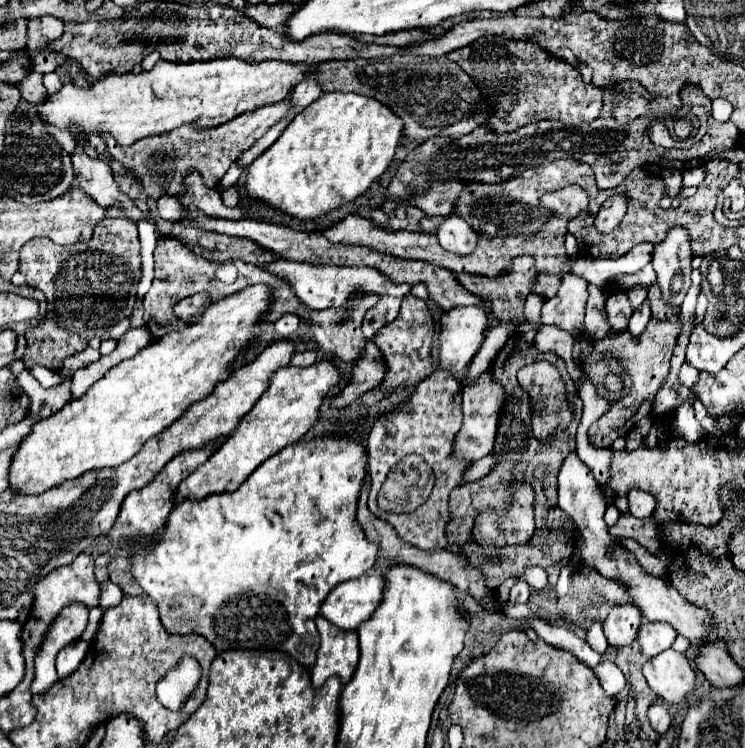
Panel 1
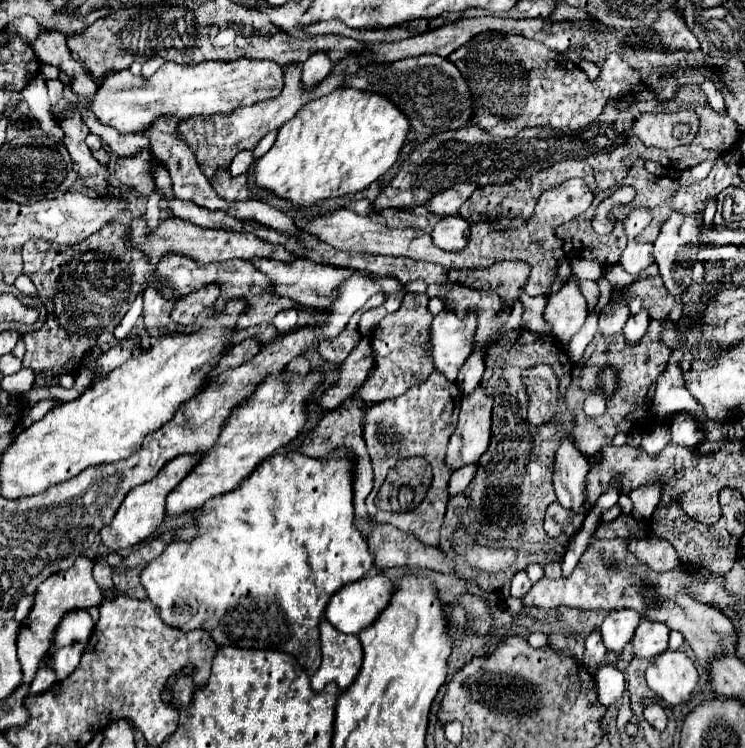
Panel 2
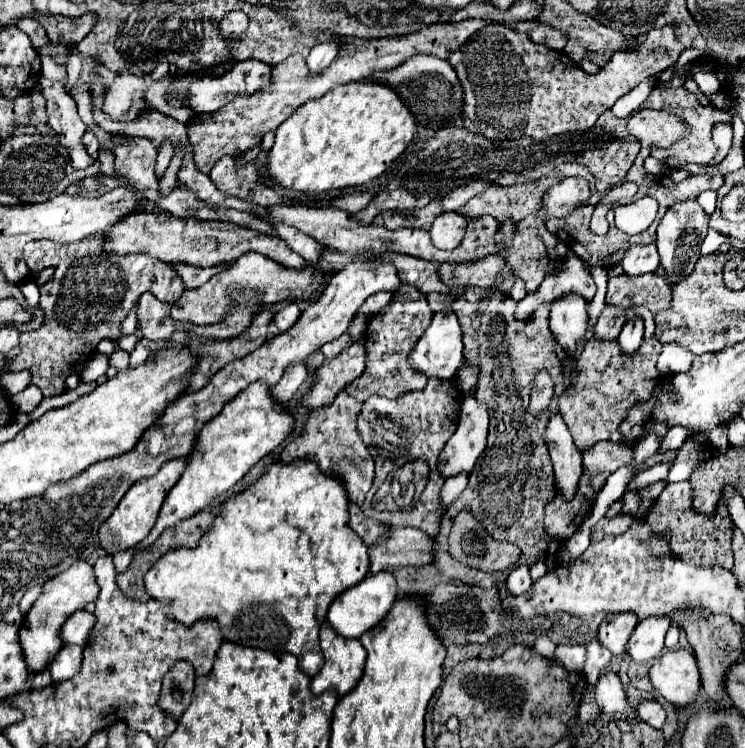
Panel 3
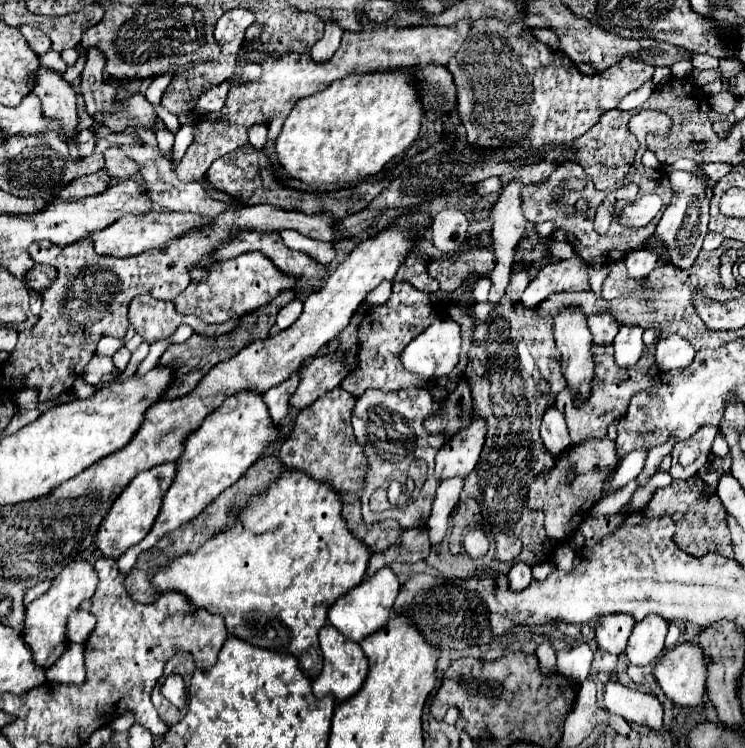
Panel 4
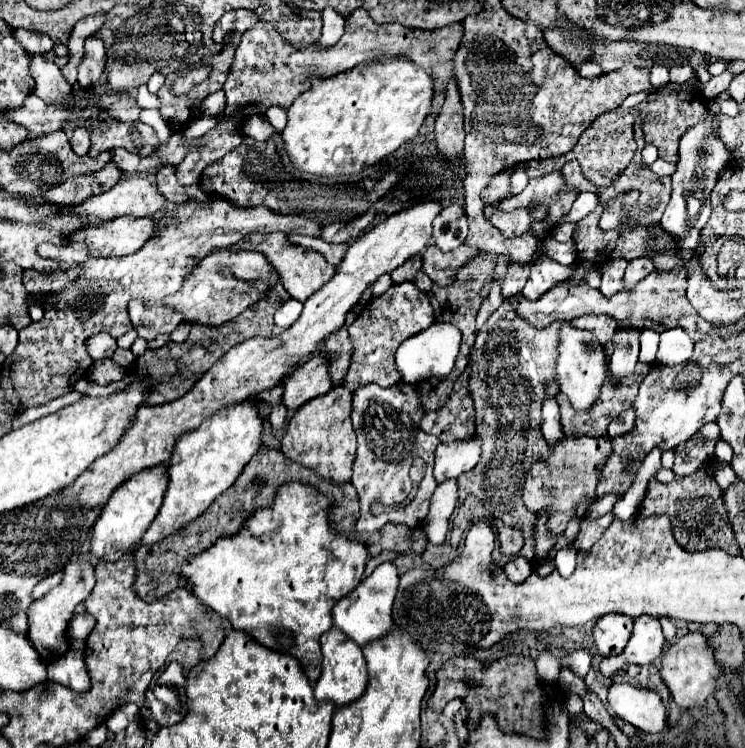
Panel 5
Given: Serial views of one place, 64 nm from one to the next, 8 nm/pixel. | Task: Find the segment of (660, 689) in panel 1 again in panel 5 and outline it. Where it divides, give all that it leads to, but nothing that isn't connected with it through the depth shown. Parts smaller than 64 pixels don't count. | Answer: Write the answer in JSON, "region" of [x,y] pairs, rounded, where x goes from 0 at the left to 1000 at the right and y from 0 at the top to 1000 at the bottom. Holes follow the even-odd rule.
{"region":[[[926,845],[910,853],[891,874],[886,888],[886,904],[891,914],[897,914],[897,925],[913,947],[932,947],[942,944],[950,930],[958,928],[958,914],[966,901],[966,890],[956,880],[956,869],[948,861],[948,850],[940,845]]]}

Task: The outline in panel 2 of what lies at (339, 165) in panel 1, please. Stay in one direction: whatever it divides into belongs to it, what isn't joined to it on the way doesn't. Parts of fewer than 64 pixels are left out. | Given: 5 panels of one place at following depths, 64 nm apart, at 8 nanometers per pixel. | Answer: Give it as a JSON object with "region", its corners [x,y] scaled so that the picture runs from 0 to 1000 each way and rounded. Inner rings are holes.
{"region":[[[451,118],[440,128],[413,136],[392,160],[387,160],[376,174],[368,195],[344,214],[341,243],[346,251],[368,257],[373,265],[389,267],[395,275],[416,278],[424,270],[472,262],[494,251],[505,238],[510,238],[534,211],[534,203],[548,179],[548,160],[542,152],[523,139],[510,126],[483,123],[475,118]]]}

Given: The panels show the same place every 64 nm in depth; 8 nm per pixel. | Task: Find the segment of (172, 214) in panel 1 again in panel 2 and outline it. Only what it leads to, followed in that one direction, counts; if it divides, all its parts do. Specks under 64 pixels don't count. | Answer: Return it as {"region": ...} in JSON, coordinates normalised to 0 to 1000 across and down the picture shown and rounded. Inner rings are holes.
{"region":[[[209,225],[209,251],[217,251],[220,257],[220,267],[231,267],[231,251],[228,251],[228,235],[226,235],[226,225]]]}

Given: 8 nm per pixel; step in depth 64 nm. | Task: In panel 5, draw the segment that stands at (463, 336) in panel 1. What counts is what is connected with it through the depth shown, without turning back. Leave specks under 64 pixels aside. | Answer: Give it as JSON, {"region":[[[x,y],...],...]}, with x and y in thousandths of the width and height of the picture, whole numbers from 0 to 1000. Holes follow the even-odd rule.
{"region":[[[583,430],[577,439],[566,441],[564,447],[542,455],[532,471],[532,487],[534,495],[542,503],[542,511],[561,513],[564,508],[580,505],[580,503],[601,503],[609,492],[612,476],[617,468],[617,441],[609,433]]]}

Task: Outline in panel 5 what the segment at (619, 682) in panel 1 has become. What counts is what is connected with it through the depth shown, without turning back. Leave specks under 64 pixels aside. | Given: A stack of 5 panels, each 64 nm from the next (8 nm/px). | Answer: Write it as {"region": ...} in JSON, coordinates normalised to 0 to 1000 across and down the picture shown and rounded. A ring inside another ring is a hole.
{"region":[[[821,914],[816,920],[816,944],[827,957],[856,976],[886,979],[894,971],[894,947],[875,922],[851,920],[846,914]]]}

